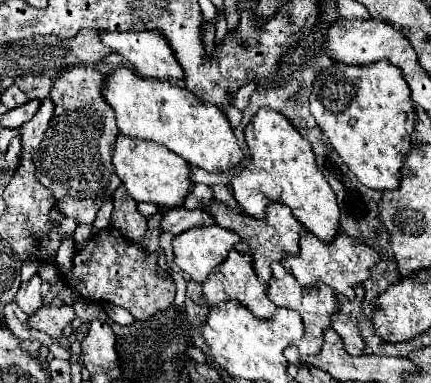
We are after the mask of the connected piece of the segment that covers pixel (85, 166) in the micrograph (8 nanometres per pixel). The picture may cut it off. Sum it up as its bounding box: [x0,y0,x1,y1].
[35,66,121,222]

